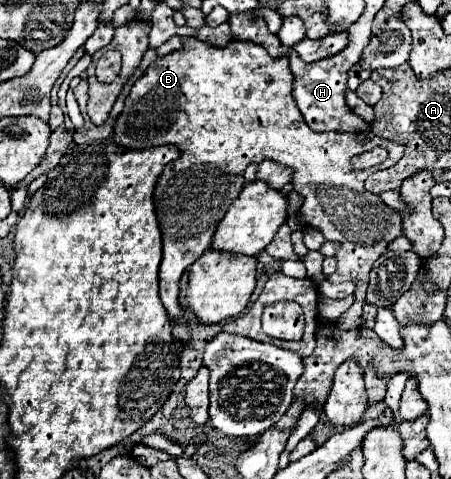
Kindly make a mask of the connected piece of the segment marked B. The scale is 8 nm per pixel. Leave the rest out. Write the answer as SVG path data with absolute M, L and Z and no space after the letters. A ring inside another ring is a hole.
M196 37L182 39L184 49L174 51L166 57L156 59L146 73L132 85L130 95L126 97L124 111L116 119L112 141L124 149L146 149L156 145L176 145L180 149L180 157L176 161L170 161L162 175L156 181L154 189L154 207L156 217L162 233L162 245L164 255L160 263L160 299L168 311L168 315L174 319L172 335L180 343L190 339L190 333L186 325L182 325L182 313L178 305L178 283L182 273L206 251L210 249L212 235L216 231L216 225L226 215L232 201L240 195L240 189L244 189L244 169L250 163L260 163L264 159L278 161L280 165L286 165L294 171L292 175L292 187L296 193L302 195L304 203L300 207L300 215L308 227L318 229L328 241L340 241L342 249L336 253L338 267L332 275L326 277L326 281L342 283L342 281L356 281L358 289L354 291L356 301L352 307L340 315L338 327L348 331L360 327L360 315L362 315L362 301L366 297L368 287L368 273L372 269L372 263L384 253L386 245L402 235L400 229L400 215L384 205L378 195L364 189L364 181L380 169L388 169L400 161L404 155L404 145L380 139L380 137L364 137L362 133L348 133L348 131L330 131L330 133L316 133L312 131L300 109L296 107L296 101L292 97L292 83L294 75L290 71L290 59L288 57L270 57L268 51L252 41L238 41L232 39L226 47L216 47L206 41L200 41ZM372 147L386 147L388 159L376 167L354 171L350 167L350 157L370 151Z

